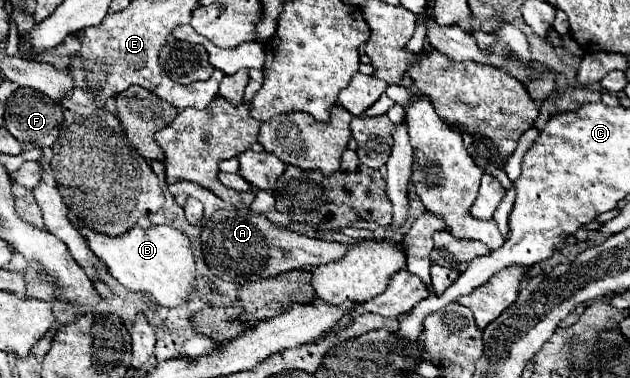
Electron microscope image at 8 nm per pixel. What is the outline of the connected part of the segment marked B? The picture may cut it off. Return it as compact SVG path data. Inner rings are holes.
M155 225L151 229L135 227L123 237L103 237L87 227L79 227L91 251L103 261L109 273L135 293L149 293L161 307L181 307L189 303L189 295L197 291L195 259L191 241L181 231L169 225Z

